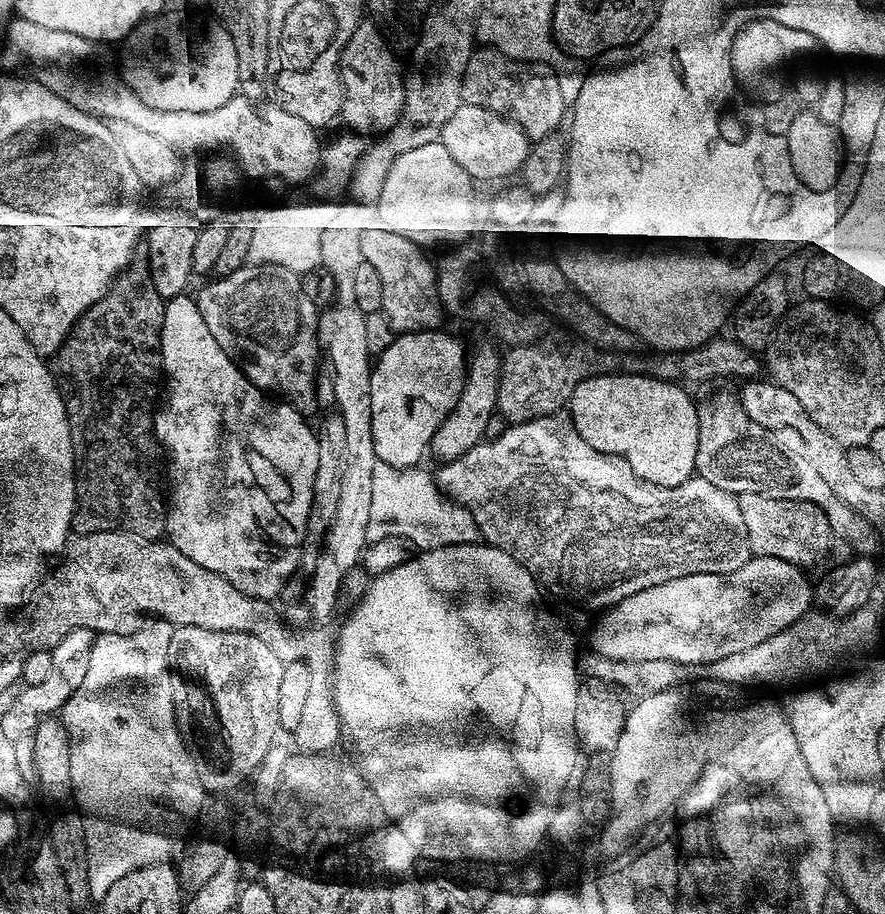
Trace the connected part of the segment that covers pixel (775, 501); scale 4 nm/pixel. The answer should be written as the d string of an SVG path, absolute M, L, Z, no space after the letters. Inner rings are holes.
M746 492L740 497L746 522L750 525L750 546L753 557L761 560L780 560L790 565L799 576L804 577L809 585L815 586L826 582L834 574L847 568L859 568L862 561L858 546L842 534L836 515L828 506L817 500L785 500L766 492Z

